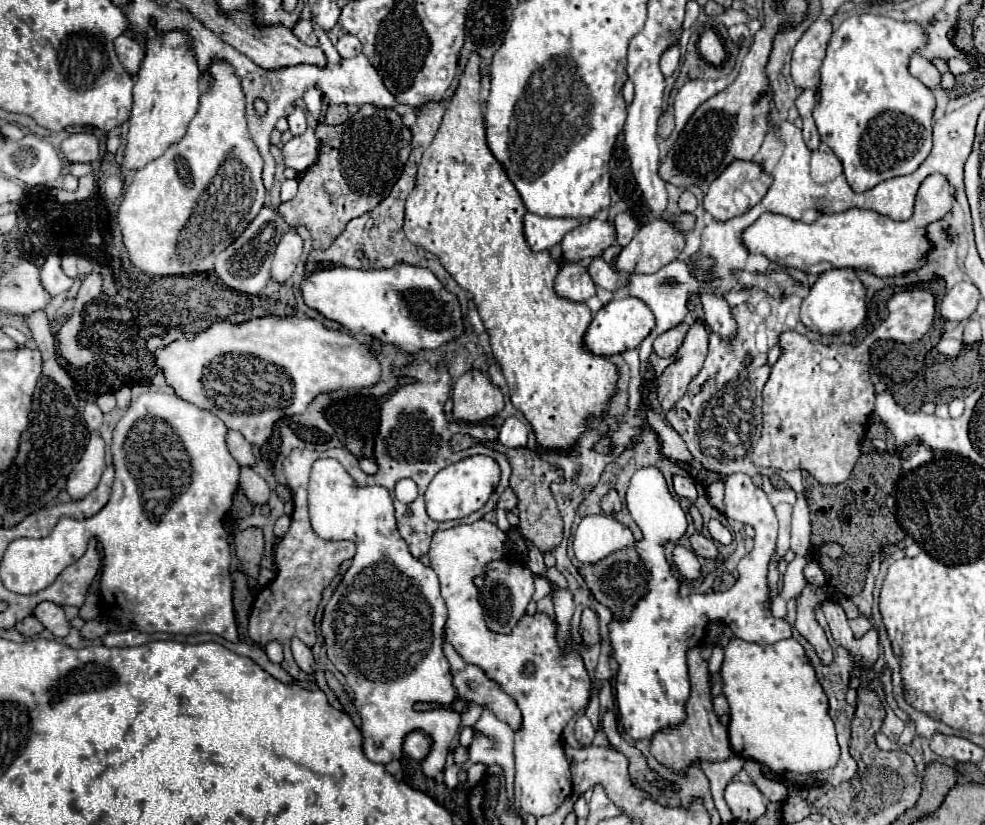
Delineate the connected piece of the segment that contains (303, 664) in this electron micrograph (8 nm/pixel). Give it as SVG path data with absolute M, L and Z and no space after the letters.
M298 637L292 639L292 653L294 653L294 659L298 663L298 667L306 673L314 673L316 671L316 663L314 663L314 657L312 657L312 651L308 645L304 645Z

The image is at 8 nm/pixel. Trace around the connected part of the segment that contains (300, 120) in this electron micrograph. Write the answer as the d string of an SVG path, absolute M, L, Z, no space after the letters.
M294 107L294 111L288 115L288 123L292 135L302 135L306 131L306 111L302 107Z

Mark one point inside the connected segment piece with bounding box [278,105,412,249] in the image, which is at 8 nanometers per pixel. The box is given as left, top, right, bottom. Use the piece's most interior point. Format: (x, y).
(360, 160)

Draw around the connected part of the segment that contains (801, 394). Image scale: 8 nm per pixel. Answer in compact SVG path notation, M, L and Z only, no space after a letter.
M786 331L780 335L784 353L772 365L772 373L762 389L762 435L752 451L752 463L756 467L774 469L806 469L816 481L838 485L844 483L858 457L860 439L866 433L868 417L874 409L874 385L870 381L870 347L862 345L824 345L810 341L808 337Z

